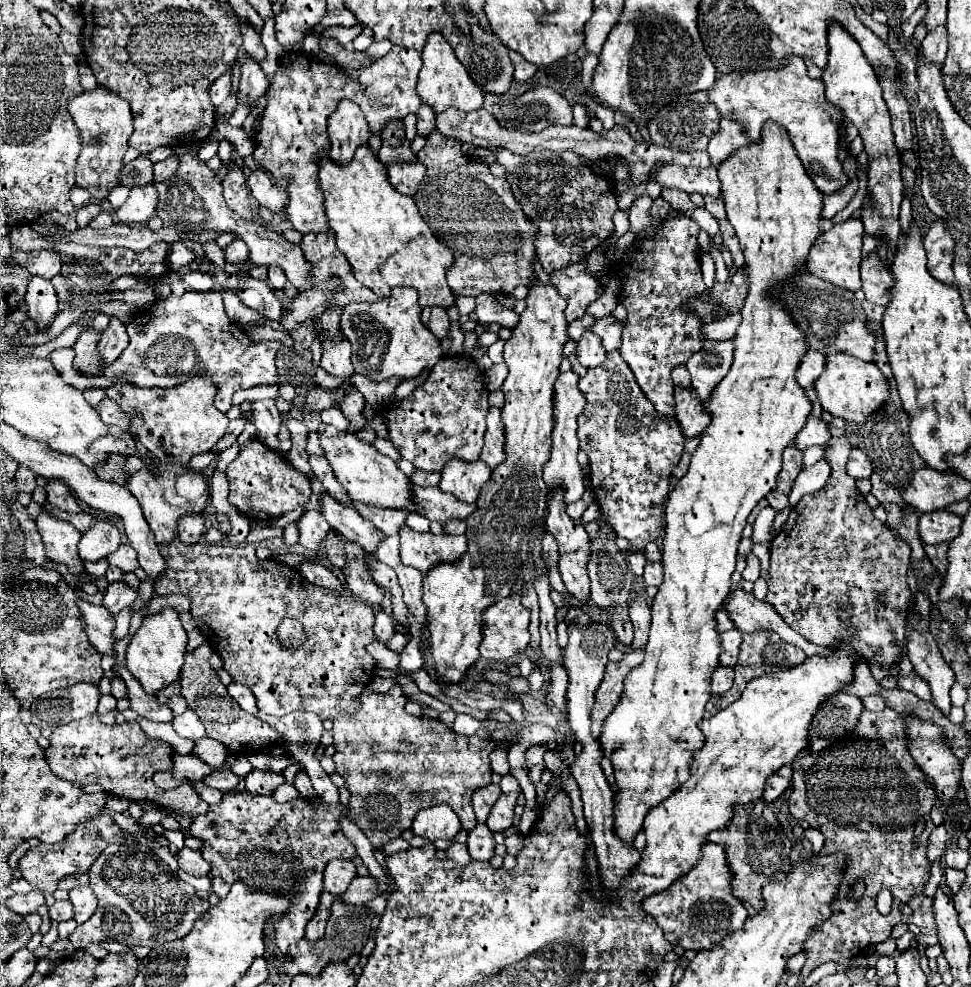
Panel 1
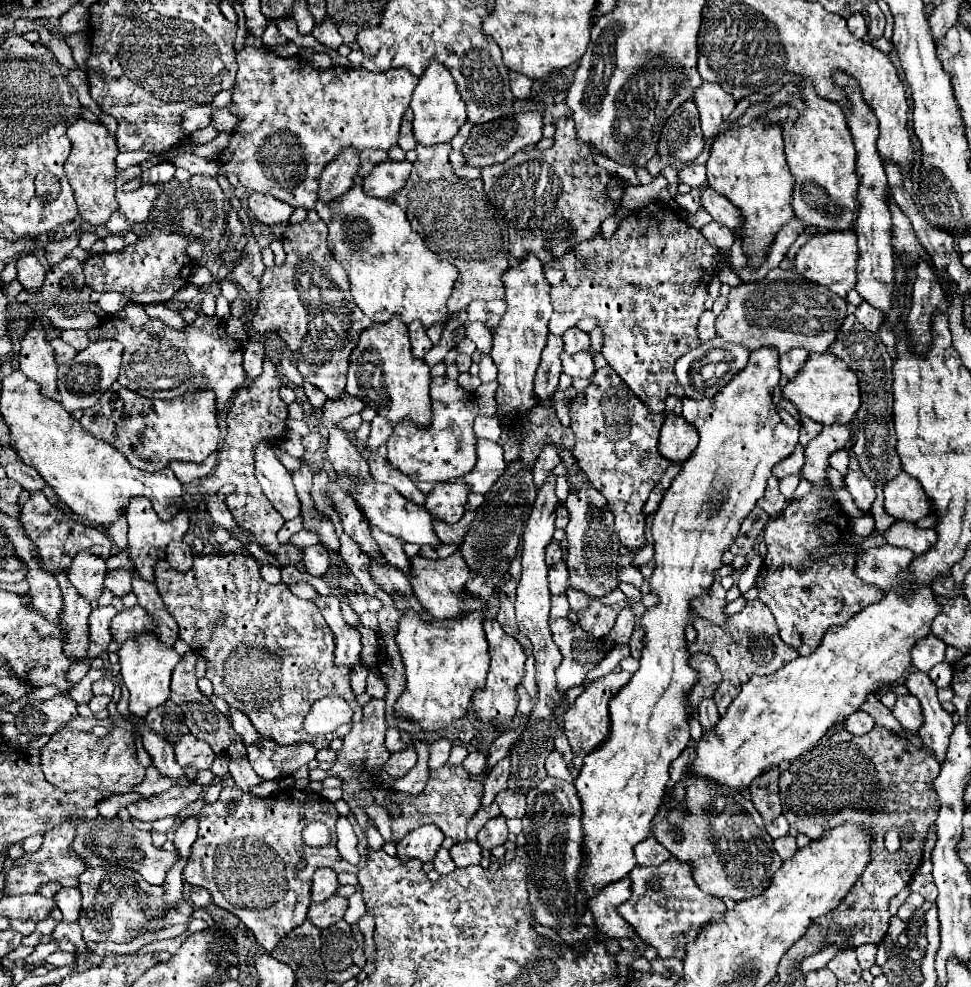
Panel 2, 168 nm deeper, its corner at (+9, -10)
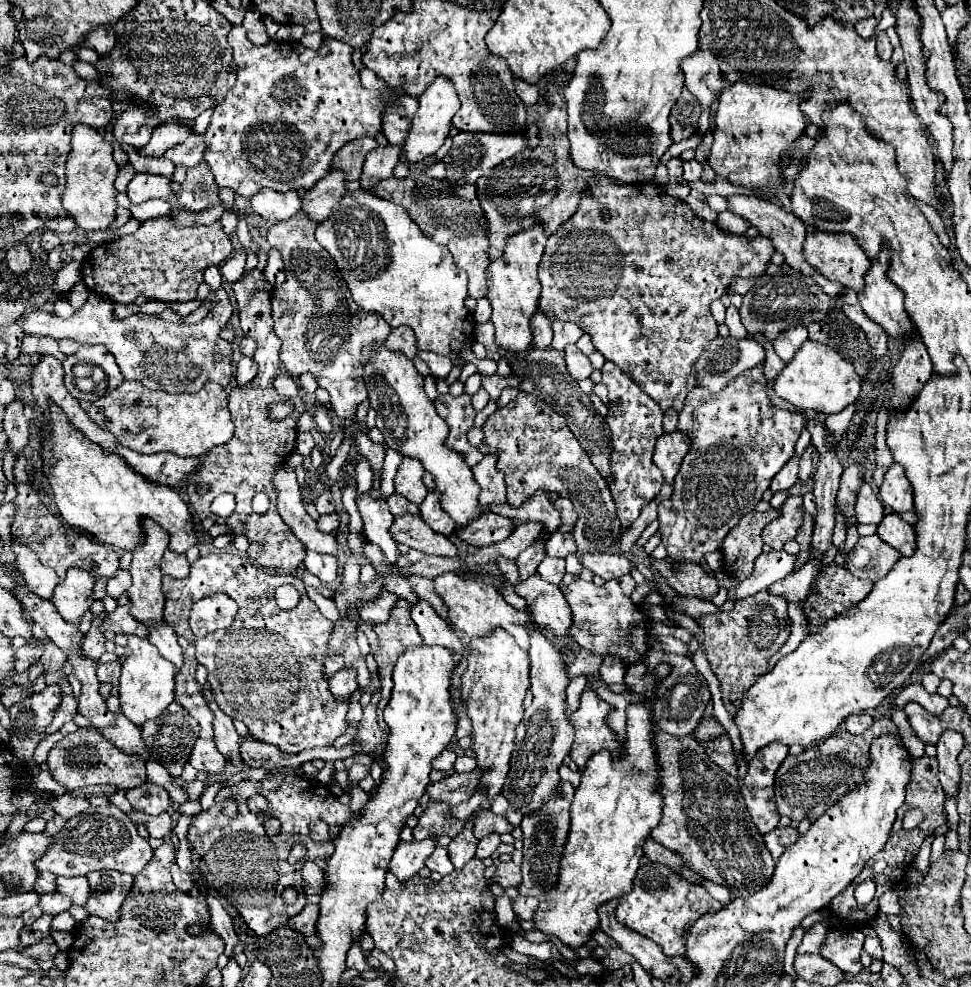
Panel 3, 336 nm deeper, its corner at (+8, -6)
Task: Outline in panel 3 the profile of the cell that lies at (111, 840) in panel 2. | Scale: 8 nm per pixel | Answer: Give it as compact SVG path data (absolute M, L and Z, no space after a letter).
M91 805L83 813L71 817L63 831L55 835L55 845L47 851L45 857L35 861L37 871L49 871L53 875L77 877L87 875L91 871L107 871L117 869L121 873L137 875L149 861L153 849L145 837L137 833L137 825L131 823L127 813L119 807L95 807Z

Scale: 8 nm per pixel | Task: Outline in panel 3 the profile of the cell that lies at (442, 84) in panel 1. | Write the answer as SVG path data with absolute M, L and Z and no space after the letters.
M439 75L439 79L435 79L423 91L423 95L419 95L419 109L413 115L413 123L411 123L411 129L405 139L405 147L403 147L407 163L417 163L417 161L423 161L425 157L437 153L437 149L449 137L451 119L457 111L459 111L459 97L455 95L455 85L449 79L443 79L443 75Z

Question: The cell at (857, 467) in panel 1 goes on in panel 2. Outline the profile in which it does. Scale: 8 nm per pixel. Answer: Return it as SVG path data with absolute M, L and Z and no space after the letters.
M848 471L848 475L844 477L846 481L846 489L852 493L856 507L862 513L870 513L872 503L876 499L876 491L870 479L866 479L866 475L862 475L860 471Z

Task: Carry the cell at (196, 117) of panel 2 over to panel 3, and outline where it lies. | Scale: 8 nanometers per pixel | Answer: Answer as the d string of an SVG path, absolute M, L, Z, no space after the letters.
M171 119L153 129L151 141L139 149L141 155L161 157L169 147L183 143L193 133L193 123L185 119Z

